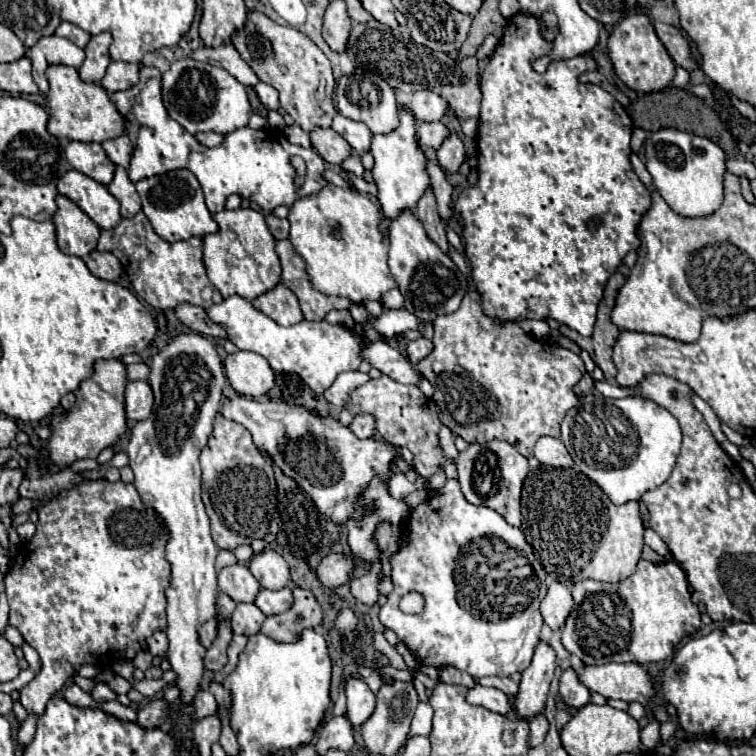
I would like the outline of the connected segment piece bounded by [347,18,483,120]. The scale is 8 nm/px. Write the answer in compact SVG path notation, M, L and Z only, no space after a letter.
M375 18L363 24L353 22L347 42L347 56L355 62L357 68L379 74L391 88L401 94L413 94L417 90L423 90L425 82L429 90L447 98L449 110L453 110L457 118L479 118L483 94L479 86L477 58L455 58L445 52L427 50L427 46L417 46L407 32L383 26L381 22L375 22Z

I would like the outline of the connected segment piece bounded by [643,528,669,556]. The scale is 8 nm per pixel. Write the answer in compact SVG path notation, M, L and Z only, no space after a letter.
M645 528L645 544L647 546L651 546L657 554L661 554L661 556L667 556L669 554L669 548L665 546L665 542L661 540L661 536L653 530L653 528Z

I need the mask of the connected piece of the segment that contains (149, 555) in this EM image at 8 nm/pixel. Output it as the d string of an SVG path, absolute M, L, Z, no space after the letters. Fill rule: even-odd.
M83 480L75 486L71 486L69 490L59 492L49 504L45 504L39 510L39 522L37 522L37 532L33 534L33 538L29 542L25 542L25 546L21 548L19 556L12 560L10 570L5 574L5 593L11 612L9 612L9 624L15 626L25 642L37 650L39 658L41 658L41 670L37 672L37 676L21 688L21 704L25 706L27 712L35 712L35 714L43 714L47 700L59 692L71 678L73 674L83 666L83 664L95 664L95 666L111 666L117 660L133 660L135 654L139 650L147 650L147 638L159 630L159 628L167 628L167 620L165 620L165 604L167 600L163 598L163 590L169 586L169 576L171 576L171 566L167 566L167 560L163 556L165 544L167 544L169 532L165 528L163 518L159 518L159 514L151 508L145 506L135 490L133 484L125 484L125 482L109 482L109 480Z

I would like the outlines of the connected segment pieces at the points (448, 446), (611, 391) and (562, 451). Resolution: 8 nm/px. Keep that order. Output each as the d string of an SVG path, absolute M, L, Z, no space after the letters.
M441 426L441 432L439 432L439 440L441 440L441 446L443 446L443 452L445 452L445 456L449 456L449 458L457 458L459 456L459 450L455 448L455 434L447 428L447 426Z
M595 381L594 387L603 396L608 398L623 398L633 396L634 387L613 386L607 382Z
M543 436L535 444L535 454L533 454L541 464L555 466L555 468L571 468L573 460L565 448L565 444L557 438Z

